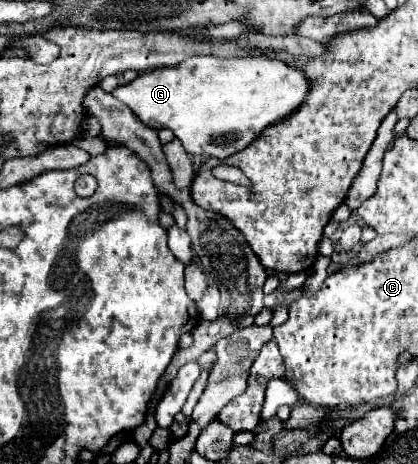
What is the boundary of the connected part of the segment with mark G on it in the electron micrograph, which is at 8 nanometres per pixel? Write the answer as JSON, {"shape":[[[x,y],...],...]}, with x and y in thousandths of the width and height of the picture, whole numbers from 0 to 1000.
{"shape":[[[457,121],[414,147],[361,151],[328,164],[318,177],[280,185],[270,207],[299,220],[318,246],[356,276],[404,276],[452,332],[495,332],[543,341],[596,315],[629,276],[687,254],[711,237],[739,198],[739,172],[725,155],[687,142],[682,134],[605,121],[605,125],[519,125],[519,121]]]}

